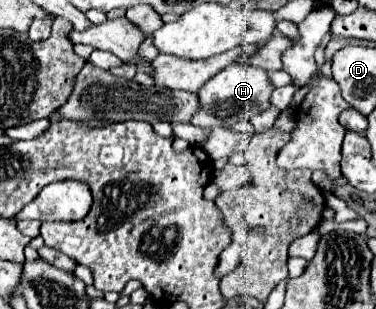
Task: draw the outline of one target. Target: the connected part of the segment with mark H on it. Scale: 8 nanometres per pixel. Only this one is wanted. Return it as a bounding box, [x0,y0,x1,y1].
[191,62,273,128]

